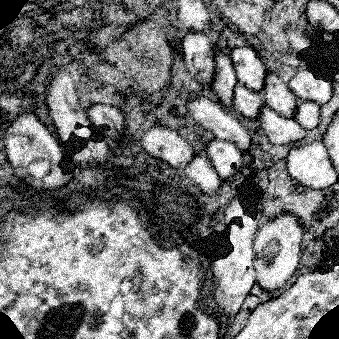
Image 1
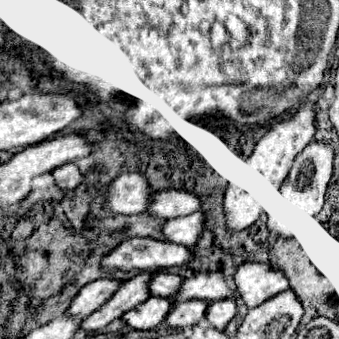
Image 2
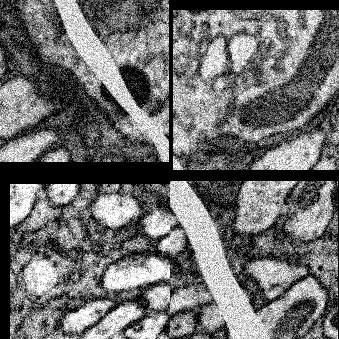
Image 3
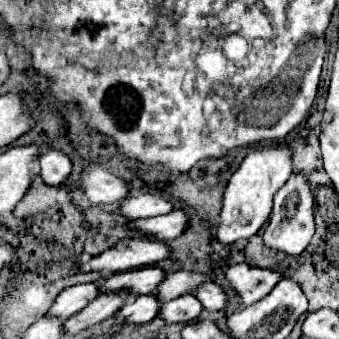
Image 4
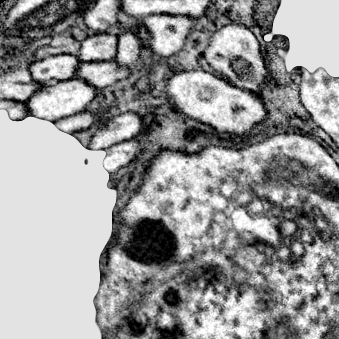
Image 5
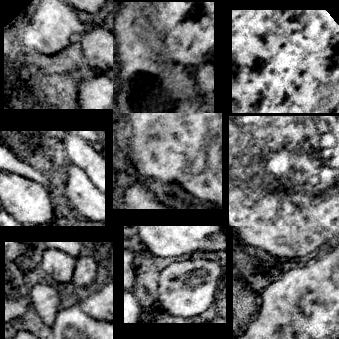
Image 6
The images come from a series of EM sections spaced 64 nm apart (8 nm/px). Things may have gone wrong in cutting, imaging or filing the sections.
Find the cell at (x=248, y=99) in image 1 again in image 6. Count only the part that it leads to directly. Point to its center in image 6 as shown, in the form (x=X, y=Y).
(x=28, y=204)

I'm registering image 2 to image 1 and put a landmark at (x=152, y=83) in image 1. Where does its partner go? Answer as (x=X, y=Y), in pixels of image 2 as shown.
(x=90, y=237)

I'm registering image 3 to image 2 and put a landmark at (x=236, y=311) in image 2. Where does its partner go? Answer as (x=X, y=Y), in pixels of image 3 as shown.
(x=260, y=299)

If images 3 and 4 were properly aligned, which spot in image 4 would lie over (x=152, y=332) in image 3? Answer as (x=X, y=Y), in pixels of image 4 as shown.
(x=153, y=310)

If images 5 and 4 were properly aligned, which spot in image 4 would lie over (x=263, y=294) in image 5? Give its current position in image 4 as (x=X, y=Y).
(x=184, y=14)

